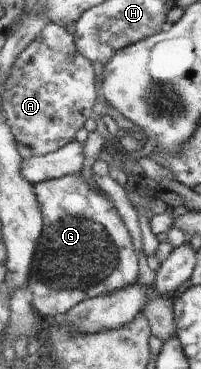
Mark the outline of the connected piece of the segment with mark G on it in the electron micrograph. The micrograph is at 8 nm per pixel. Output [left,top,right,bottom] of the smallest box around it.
[28,173,139,319]

